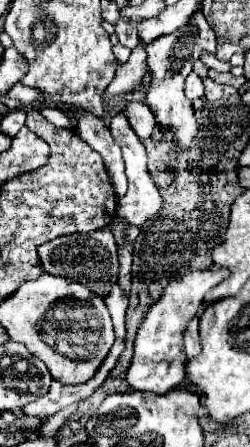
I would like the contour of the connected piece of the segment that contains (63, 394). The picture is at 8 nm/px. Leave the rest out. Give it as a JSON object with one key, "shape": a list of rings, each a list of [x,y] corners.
{"shape":[[[117,338],[115,344],[111,346],[107,358],[103,360],[103,364],[99,366],[99,370],[95,372],[93,378],[89,378],[87,382],[81,382],[81,384],[63,384],[59,380],[53,380],[49,392],[43,398],[27,404],[23,408],[23,414],[29,414],[29,416],[51,416],[51,414],[59,412],[61,408],[67,408],[71,404],[83,402],[85,398],[89,398],[105,382],[105,378],[109,376],[111,368],[117,364],[121,352],[123,352],[123,340]]]}

